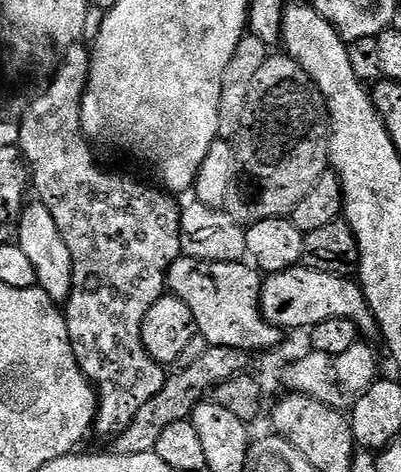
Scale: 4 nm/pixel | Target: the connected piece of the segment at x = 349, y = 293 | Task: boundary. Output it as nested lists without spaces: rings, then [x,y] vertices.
[[[301,264],[279,274],[271,274],[263,281],[262,315],[274,326],[287,331],[305,331],[320,324],[322,318],[351,318],[363,335],[379,333],[378,322],[366,303],[362,287],[353,277],[341,278]]]

